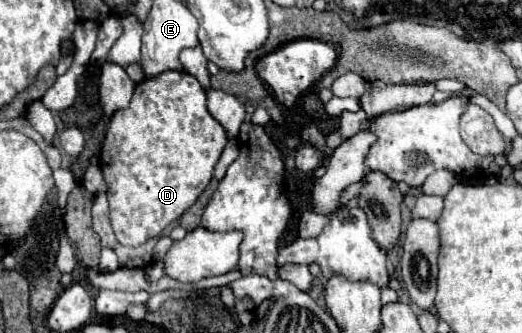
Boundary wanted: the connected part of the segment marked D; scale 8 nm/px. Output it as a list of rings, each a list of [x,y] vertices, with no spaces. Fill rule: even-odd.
[[[165,71],[139,83],[131,105],[111,117],[99,161],[109,187],[107,197],[111,205],[111,225],[117,241],[125,247],[137,247],[151,237],[157,237],[169,223],[177,221],[209,185],[225,143],[227,135],[207,111],[205,91],[193,75],[185,71]]]

